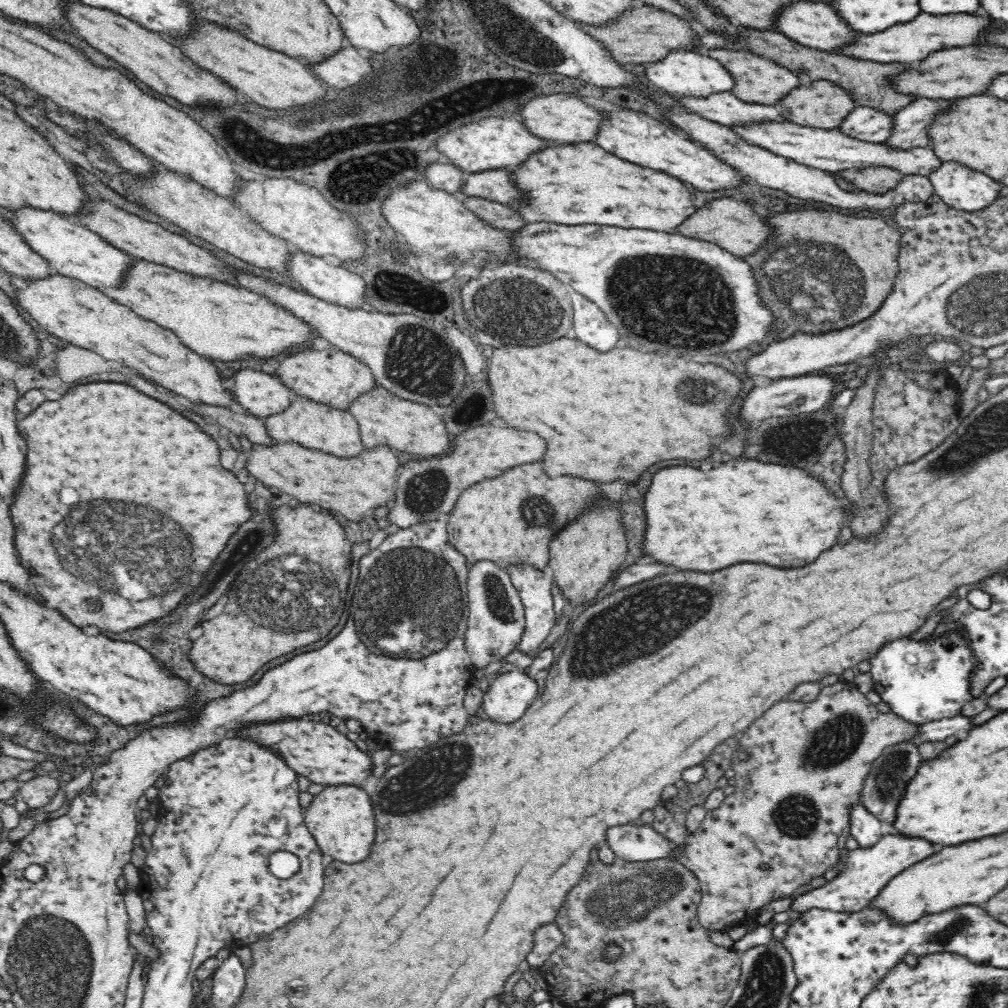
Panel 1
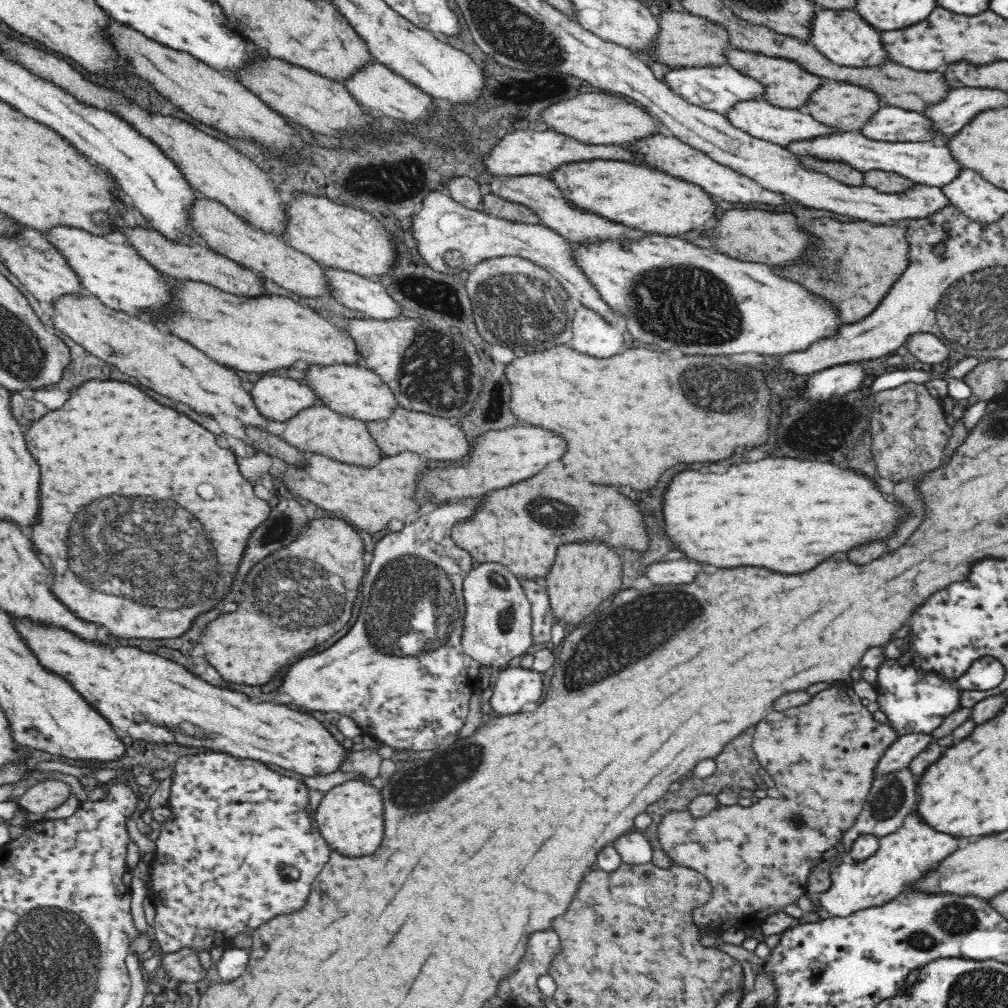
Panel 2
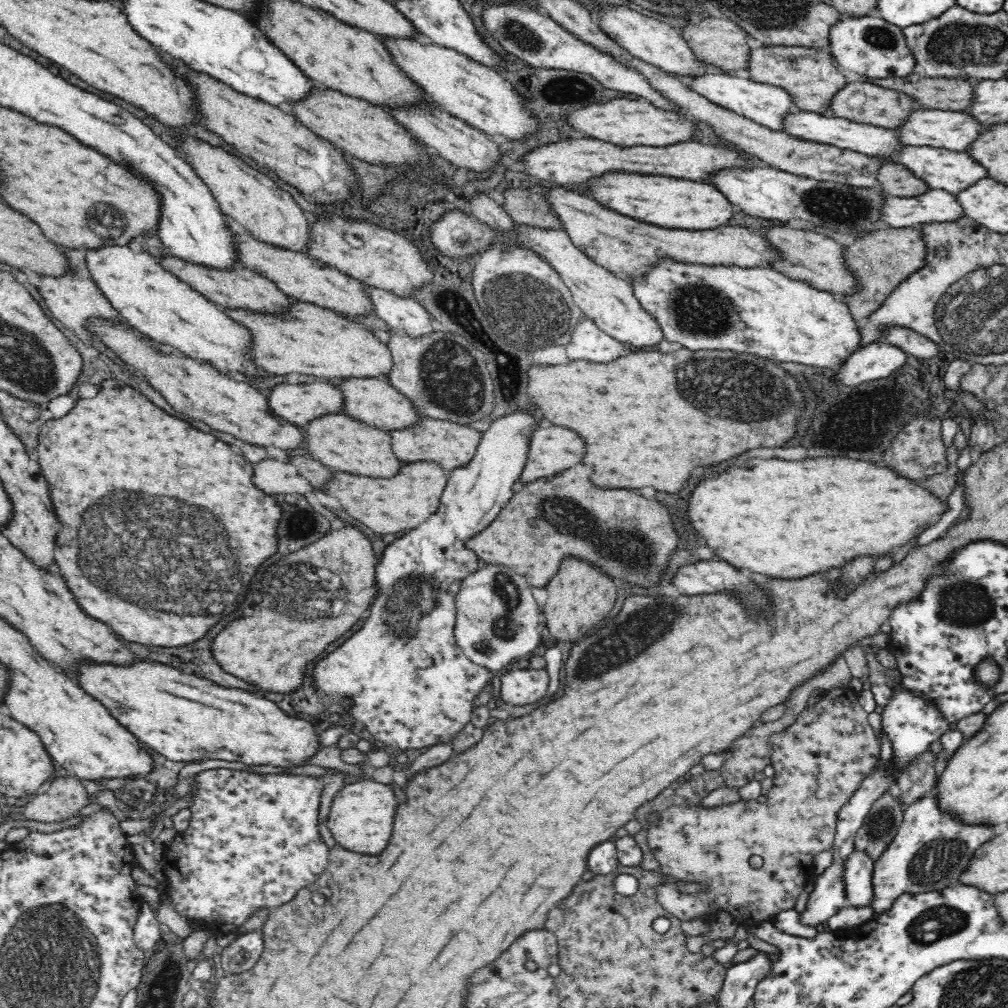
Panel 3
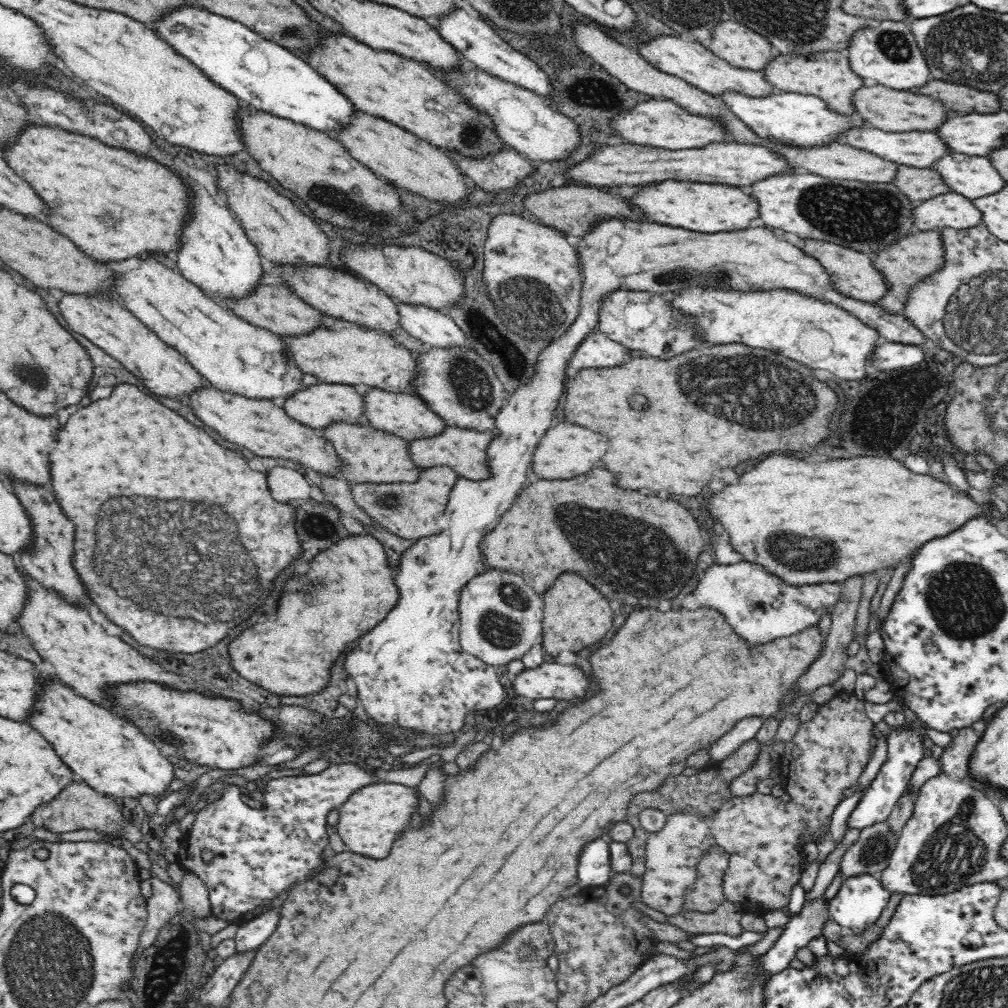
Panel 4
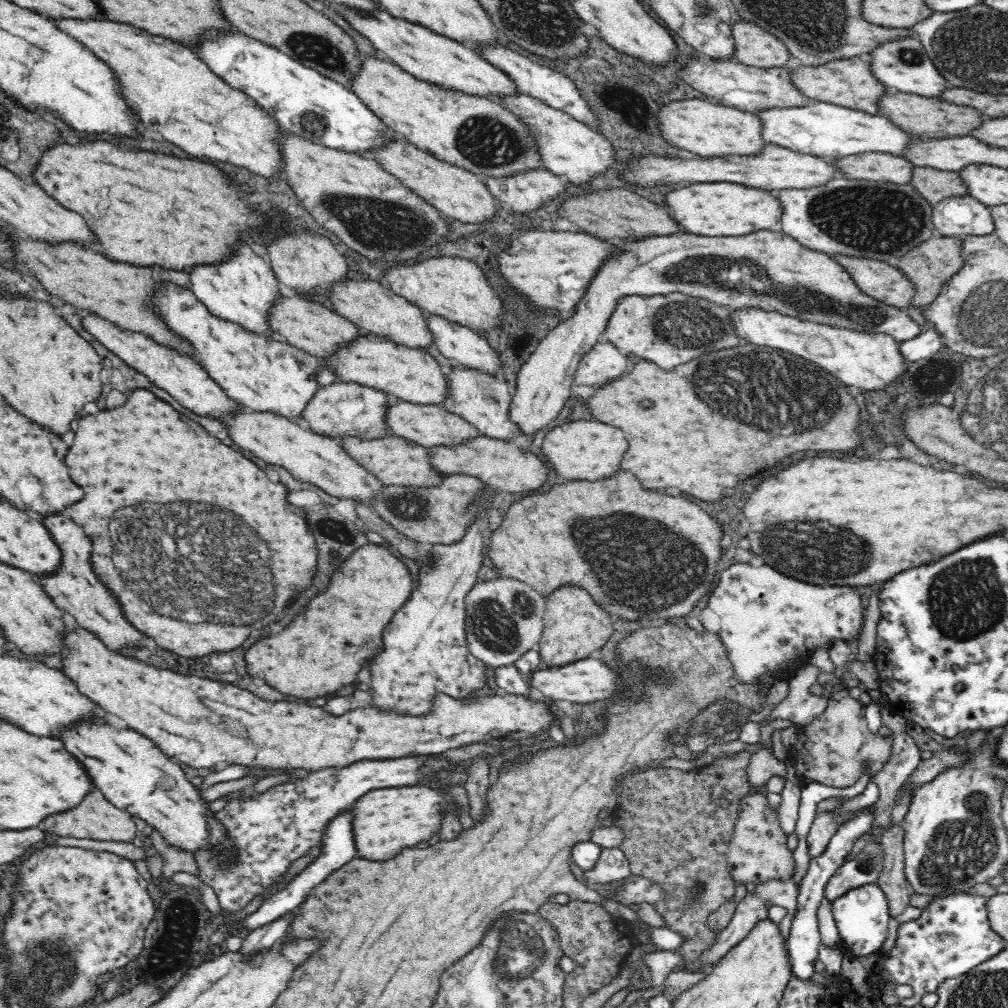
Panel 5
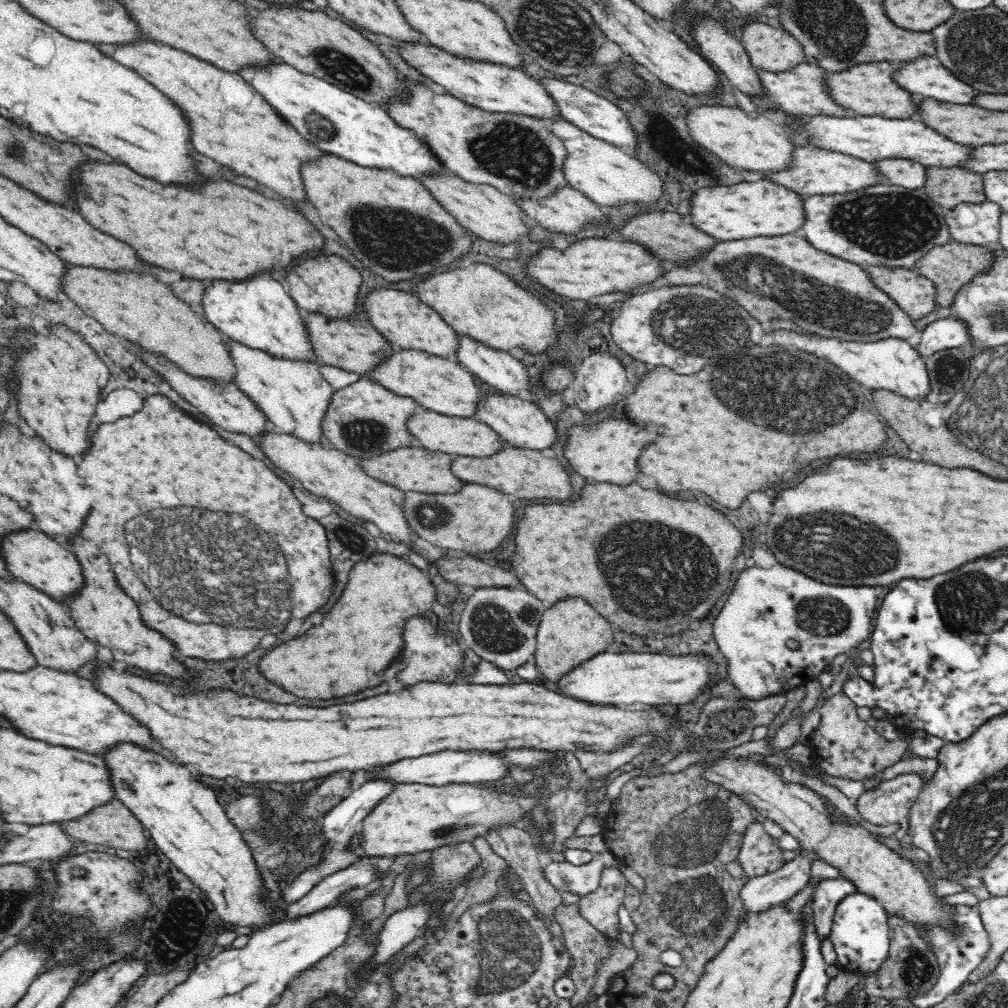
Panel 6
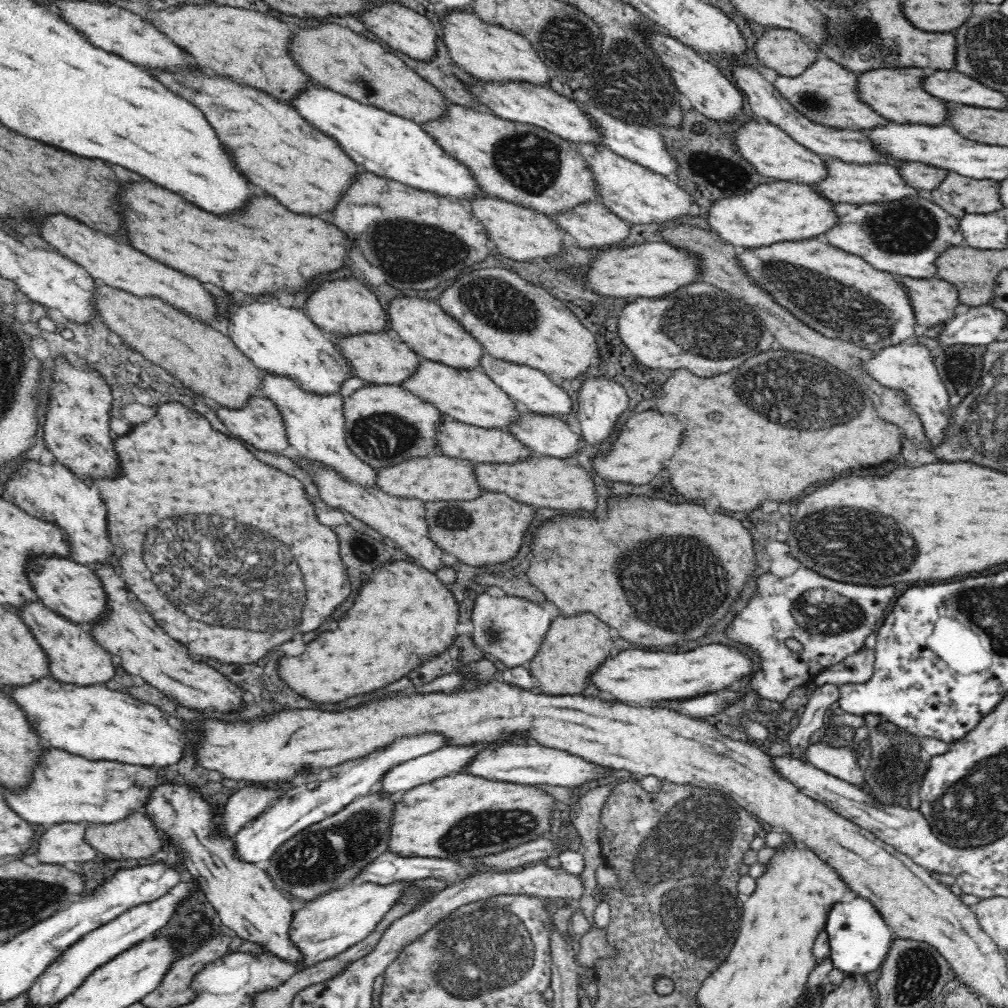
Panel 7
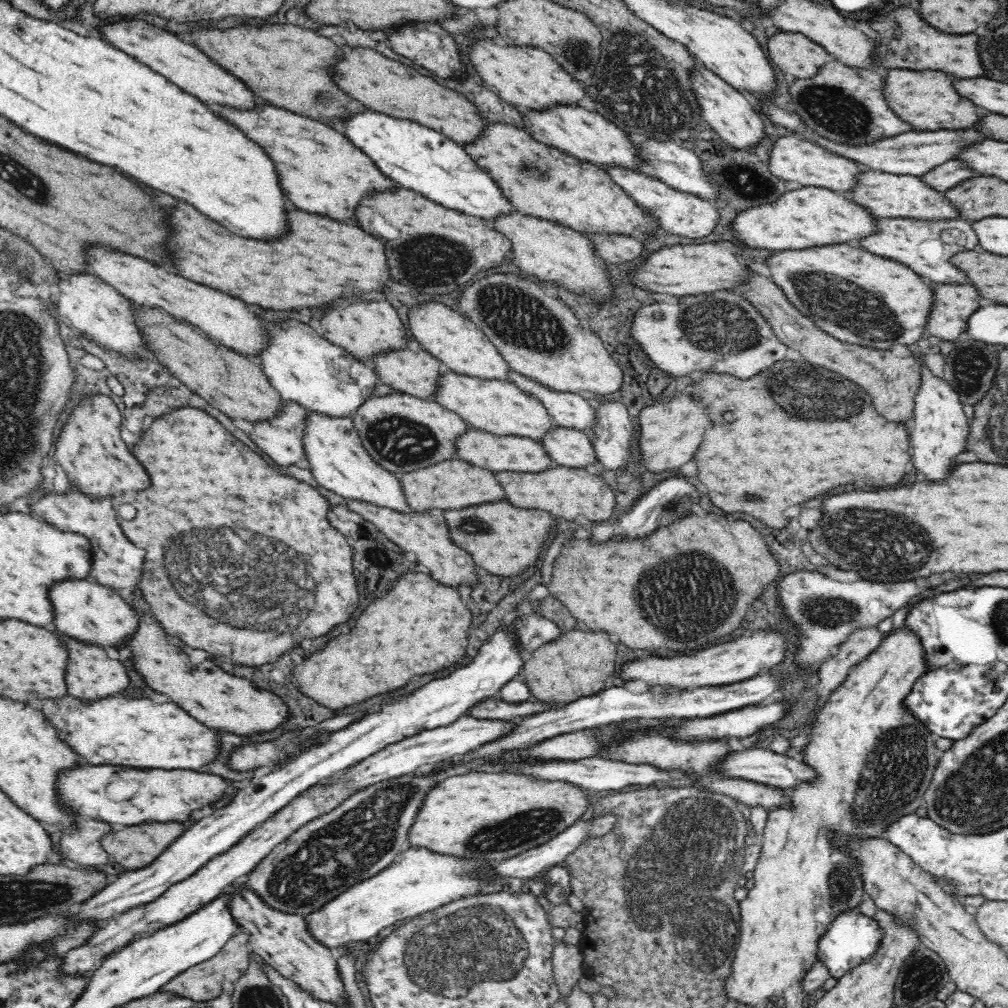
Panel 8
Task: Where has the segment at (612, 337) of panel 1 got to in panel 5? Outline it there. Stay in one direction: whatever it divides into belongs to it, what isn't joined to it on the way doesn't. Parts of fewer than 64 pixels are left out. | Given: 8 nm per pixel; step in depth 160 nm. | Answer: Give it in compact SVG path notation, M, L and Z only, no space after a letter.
M596 344L581 359L575 372L574 384L577 386L604 386L626 370L629 372L633 360L630 355L618 352L614 344Z

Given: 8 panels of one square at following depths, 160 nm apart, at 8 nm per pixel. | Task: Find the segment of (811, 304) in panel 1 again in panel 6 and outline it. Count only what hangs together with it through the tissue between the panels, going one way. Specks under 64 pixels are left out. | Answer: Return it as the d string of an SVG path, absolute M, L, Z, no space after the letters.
M952 241L945 245L933 246L932 250L916 262L916 271L937 286L936 302L943 307L952 306L956 293L976 275L985 273L996 262L994 247L962 244Z

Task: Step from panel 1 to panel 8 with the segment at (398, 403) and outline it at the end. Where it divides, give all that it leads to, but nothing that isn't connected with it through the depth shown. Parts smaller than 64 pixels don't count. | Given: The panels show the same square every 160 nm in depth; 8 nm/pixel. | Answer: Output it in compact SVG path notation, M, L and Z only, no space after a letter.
M557 465L538 474L520 472L500 472L497 474L500 485L506 491L506 500L519 509L540 509L562 516L566 520L577 517L588 518L589 522L609 522L614 517L615 494L602 476L592 476L582 468L568 468Z

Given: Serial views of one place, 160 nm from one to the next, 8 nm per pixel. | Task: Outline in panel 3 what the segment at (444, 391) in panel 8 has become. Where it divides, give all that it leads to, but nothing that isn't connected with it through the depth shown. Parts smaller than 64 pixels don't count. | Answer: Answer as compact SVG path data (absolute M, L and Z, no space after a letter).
M293 302L283 315L264 315L242 309L226 310L228 316L249 328L253 334L251 356L265 372L271 376L278 374L306 374L338 382L341 379L354 378L388 378L393 367L392 353L388 345L368 330L364 325L351 321L346 316L333 310L325 309L310 303Z

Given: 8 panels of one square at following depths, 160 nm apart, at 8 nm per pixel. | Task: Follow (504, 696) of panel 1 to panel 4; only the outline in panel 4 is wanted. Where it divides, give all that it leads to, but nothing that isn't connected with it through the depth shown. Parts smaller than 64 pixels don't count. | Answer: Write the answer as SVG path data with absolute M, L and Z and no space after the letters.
M543 662L516 675L514 690L520 696L536 701L539 698L572 700L584 698L590 692L590 678L574 664Z

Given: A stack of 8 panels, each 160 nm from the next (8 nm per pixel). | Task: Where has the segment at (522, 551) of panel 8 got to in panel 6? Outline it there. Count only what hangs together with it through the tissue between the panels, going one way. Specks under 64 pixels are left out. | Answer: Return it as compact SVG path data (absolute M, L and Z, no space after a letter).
M466 483L460 494L420 494L406 492L405 513L408 525L420 538L443 550L472 552L496 550L514 532L514 499L498 490Z

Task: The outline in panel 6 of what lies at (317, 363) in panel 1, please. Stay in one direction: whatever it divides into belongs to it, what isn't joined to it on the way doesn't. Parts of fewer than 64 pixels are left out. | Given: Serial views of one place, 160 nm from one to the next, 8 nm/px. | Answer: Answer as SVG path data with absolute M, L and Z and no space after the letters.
M420 410L409 418L407 425L422 448L450 456L492 458L506 446L500 435L478 418L449 417L430 410Z

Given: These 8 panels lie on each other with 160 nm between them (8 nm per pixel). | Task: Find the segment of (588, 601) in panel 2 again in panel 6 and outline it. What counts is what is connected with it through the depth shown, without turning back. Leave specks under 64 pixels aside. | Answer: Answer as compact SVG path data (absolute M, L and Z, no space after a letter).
M582 598L560 599L544 611L537 628L537 647L532 661L538 667L543 682L554 687L557 682L580 663L604 652L612 644L612 628L606 618Z

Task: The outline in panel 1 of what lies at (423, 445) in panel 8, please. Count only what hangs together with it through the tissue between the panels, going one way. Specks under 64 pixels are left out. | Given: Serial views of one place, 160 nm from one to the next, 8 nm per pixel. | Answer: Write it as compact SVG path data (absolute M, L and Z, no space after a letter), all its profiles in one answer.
M245 368L231 381L236 382L232 391L241 410L260 419L283 413L292 404L294 392L274 373Z

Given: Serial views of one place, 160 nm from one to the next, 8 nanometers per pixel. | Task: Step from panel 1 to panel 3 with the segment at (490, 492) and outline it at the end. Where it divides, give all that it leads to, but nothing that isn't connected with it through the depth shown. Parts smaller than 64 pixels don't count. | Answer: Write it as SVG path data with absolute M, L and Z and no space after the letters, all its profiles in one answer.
M578 464L566 472L560 472L558 476L539 478L536 482L526 484L522 492L512 496L508 506L504 506L488 529L469 538L465 545L477 554L482 565L502 565L514 569L529 582L531 588L546 588L566 556L592 562L612 580L622 580L624 584L640 588L658 586L668 570L670 554L678 548L680 540L674 530L670 510L660 502L648 500L628 490L598 488L590 482L590 474L590 466Z

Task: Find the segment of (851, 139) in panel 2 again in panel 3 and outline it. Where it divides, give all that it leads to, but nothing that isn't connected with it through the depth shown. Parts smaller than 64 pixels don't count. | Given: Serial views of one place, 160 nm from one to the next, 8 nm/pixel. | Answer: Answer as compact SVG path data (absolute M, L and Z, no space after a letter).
M904 145L901 153L891 160L892 163L903 164L918 178L921 178L930 189L942 189L953 195L965 191L975 185L981 178L989 176L989 172L968 152L941 149L931 146Z

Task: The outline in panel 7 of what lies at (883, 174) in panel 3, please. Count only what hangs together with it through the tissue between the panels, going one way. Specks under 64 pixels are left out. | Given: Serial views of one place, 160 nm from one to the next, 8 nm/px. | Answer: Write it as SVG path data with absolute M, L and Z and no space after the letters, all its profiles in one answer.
M950 172L940 186L929 192L929 196L930 200L943 207L952 216L961 219L965 214L988 214L992 211L1002 210L1004 206L1000 200L999 188L998 181L980 180Z

